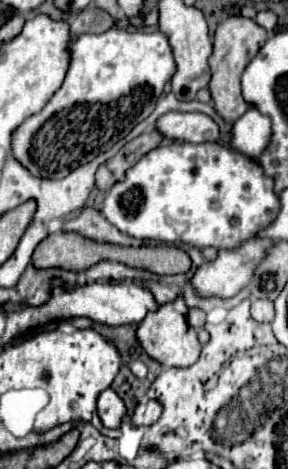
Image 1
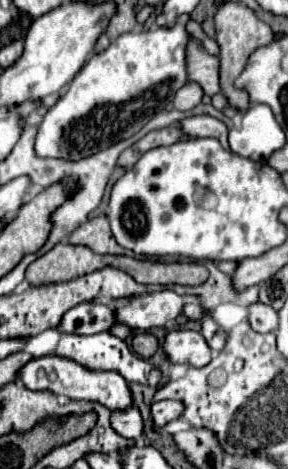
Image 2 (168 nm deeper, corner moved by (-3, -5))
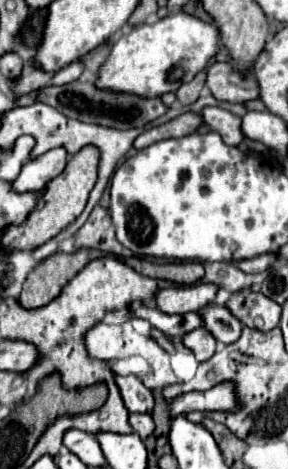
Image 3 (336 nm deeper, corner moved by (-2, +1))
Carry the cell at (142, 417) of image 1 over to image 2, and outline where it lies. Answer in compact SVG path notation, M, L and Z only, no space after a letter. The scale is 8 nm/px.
M163 400L163 402L153 402L151 414L157 426L165 426L167 422L179 418L183 412L183 404L179 400Z

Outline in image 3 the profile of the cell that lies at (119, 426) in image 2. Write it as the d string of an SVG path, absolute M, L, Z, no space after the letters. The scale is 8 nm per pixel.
M130 414L130 418L128 418L130 426L134 428L134 432L138 432L138 436L140 436L142 440L152 432L152 426L148 426L148 428L146 428L146 424L144 424L144 422L146 422L146 418L148 418L146 414Z

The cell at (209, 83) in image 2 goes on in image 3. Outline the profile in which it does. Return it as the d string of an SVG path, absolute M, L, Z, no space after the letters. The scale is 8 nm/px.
M214 62L206 68L206 86L216 100L224 102L246 102L258 98L258 82L248 74L246 78L236 72L230 64Z

